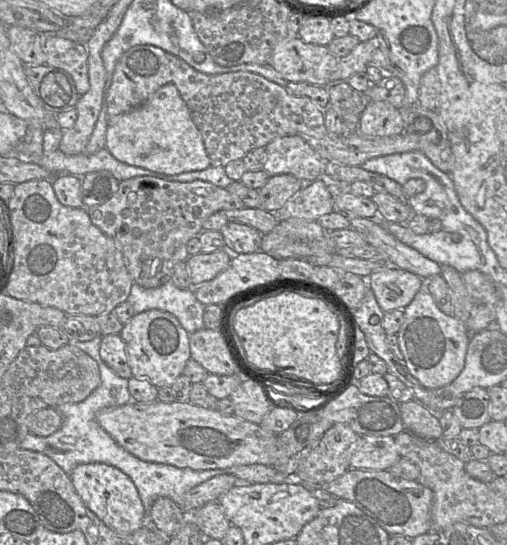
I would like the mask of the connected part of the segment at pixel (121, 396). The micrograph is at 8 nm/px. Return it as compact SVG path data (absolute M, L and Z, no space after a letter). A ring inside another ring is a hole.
M97 336L91 341L69 341L75 347L79 348L86 354L88 354L92 359L94 359L99 367L100 371L100 384L99 386L82 402L79 403L65 403L56 407L63 417L63 424L61 428L55 433L47 436L41 437L29 433L20 444L21 449L31 450L35 452L40 452L51 458L56 464L58 464L65 473L71 475L75 467L80 464L88 463L104 463L118 468L123 473L125 473L135 484L139 496L143 502L144 510L146 512L146 523L149 525L149 511L152 507L153 502L158 497L169 497L180 507L180 499L193 487L206 482L207 480L213 478L217 475L227 474L233 475L238 478L242 483L275 483L280 484L292 479L292 476L288 476L272 466L266 466L261 464L244 465L244 466L233 466L224 469L210 469L210 470L192 470L189 468L178 468L172 465L158 464L152 462L142 461L135 457L123 447L121 447L98 423L97 415L98 413L109 407L119 407L126 405L132 401L131 395L128 390L128 380L119 377L115 374L101 359L99 350L101 344L102 336Z

